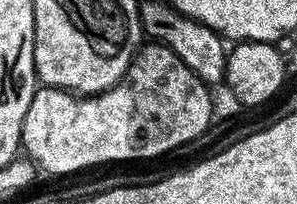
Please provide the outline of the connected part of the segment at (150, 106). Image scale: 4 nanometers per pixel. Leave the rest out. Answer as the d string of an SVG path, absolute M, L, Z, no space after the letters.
M146 44L139 49L138 53L130 62L124 77L110 90L105 90L103 94L91 94L89 96L79 96L71 94L68 90L57 90L54 86L42 86L35 89L32 96L32 104L28 104L28 116L24 116L22 125L22 144L21 149L25 157L29 158L39 171L50 174L74 174L77 170L86 170L89 166L102 166L105 162L130 162L133 158L154 158L157 154L166 154L169 150L174 150L177 146L182 146L185 142L190 142L193 138L198 138L210 126L210 113L213 112L214 106L210 103L211 87L200 81L196 72L176 56L167 46L157 44Z

